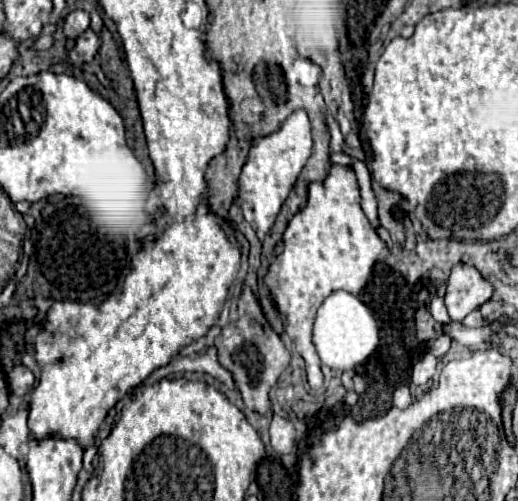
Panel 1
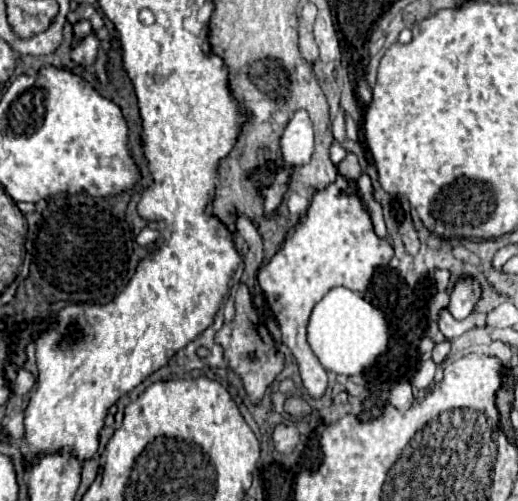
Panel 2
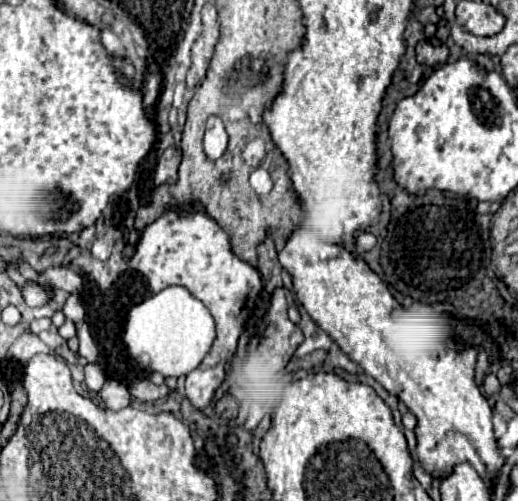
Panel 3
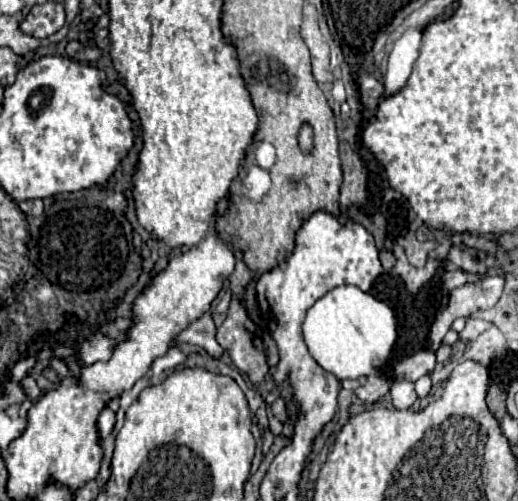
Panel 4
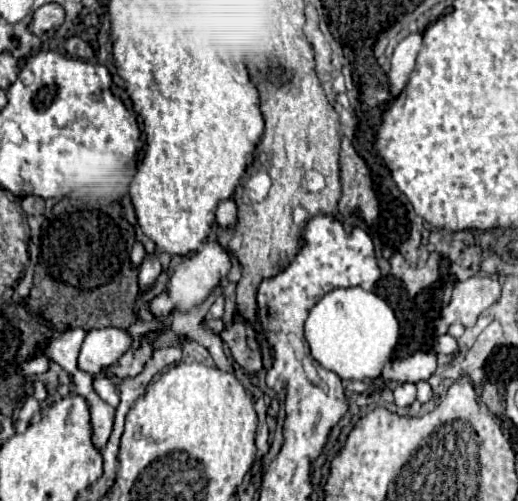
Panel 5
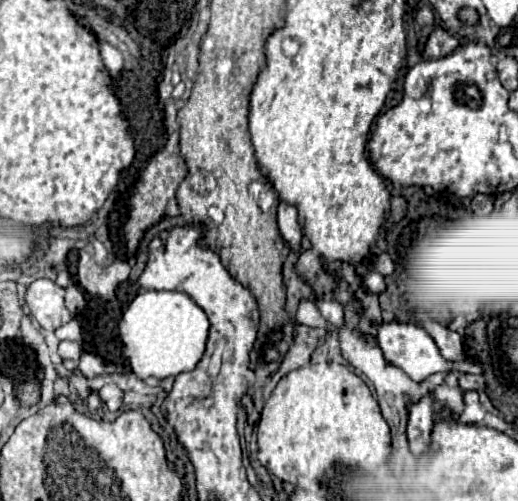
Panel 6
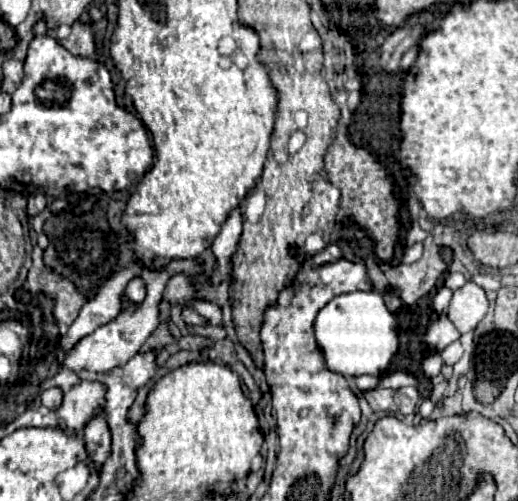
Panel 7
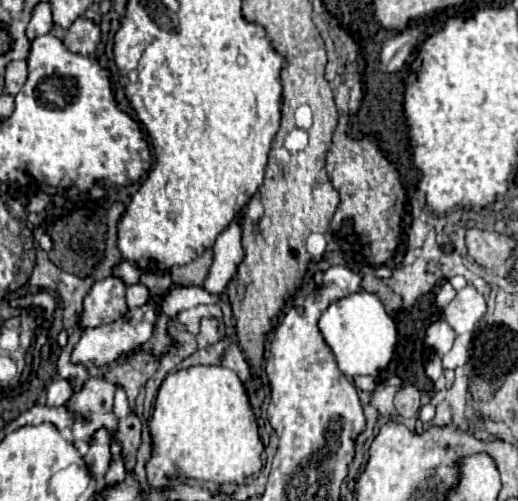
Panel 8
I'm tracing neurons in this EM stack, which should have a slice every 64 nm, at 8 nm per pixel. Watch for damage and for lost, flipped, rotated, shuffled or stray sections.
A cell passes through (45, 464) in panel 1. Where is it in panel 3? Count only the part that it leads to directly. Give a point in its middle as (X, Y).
(465, 499)

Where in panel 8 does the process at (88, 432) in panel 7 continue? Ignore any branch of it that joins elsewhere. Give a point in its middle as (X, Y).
(99, 458)

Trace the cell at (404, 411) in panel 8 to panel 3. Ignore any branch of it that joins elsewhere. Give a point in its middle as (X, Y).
(115, 396)

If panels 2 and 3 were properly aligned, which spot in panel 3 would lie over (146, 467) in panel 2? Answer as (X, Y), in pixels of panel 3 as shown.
(371, 467)

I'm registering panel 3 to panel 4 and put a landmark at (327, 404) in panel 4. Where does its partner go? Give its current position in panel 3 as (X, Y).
(190, 404)

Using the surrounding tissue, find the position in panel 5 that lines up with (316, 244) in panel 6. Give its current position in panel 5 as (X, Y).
(201, 244)

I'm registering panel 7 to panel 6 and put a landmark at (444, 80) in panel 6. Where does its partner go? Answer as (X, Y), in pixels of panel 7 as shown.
(73, 80)

